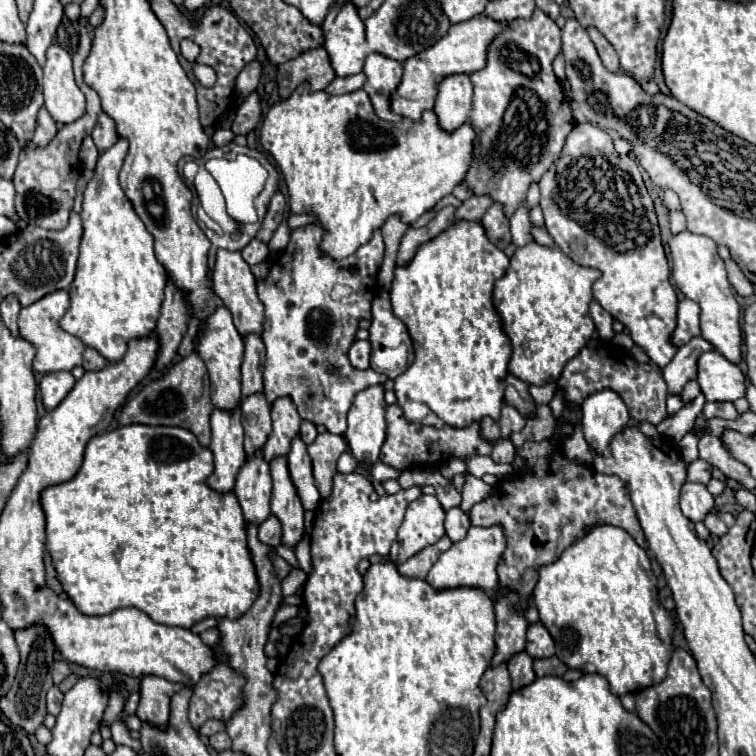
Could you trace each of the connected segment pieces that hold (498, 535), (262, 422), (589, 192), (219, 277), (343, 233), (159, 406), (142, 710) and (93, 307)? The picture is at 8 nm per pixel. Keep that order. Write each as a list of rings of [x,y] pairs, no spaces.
[[[470,527],[468,535],[454,543],[448,551],[444,551],[434,567],[430,569],[426,581],[432,585],[432,589],[442,591],[442,589],[454,589],[454,587],[474,587],[482,589],[486,593],[492,593],[498,585],[498,575],[496,575],[496,565],[506,549],[506,539],[502,533],[502,527]]]
[[[256,393],[256,395],[242,399],[240,413],[242,413],[242,427],[246,433],[244,449],[246,449],[246,455],[252,457],[252,453],[256,453],[256,449],[264,447],[268,433],[272,433],[270,407],[268,407],[264,395]]]
[[[578,123],[568,135],[568,141],[554,169],[544,173],[538,185],[542,193],[540,207],[546,221],[546,231],[552,235],[556,247],[564,255],[572,257],[572,261],[576,261],[578,265],[602,271],[602,277],[594,283],[594,299],[600,301],[600,305],[614,319],[624,323],[634,343],[640,345],[660,369],[664,369],[676,353],[670,337],[676,327],[678,299],[670,283],[670,267],[660,241],[658,219],[652,199],[644,187],[640,165],[630,157],[618,155],[606,131],[596,125]]]
[[[218,249],[216,265],[212,271],[212,283],[214,283],[214,293],[222,299],[222,303],[232,313],[234,325],[236,325],[240,337],[262,335],[262,331],[264,331],[264,305],[256,295],[256,279],[250,273],[248,263],[242,259],[242,255],[238,251]]]
[[[304,83],[300,85],[286,101],[280,101],[276,105],[270,107],[268,115],[264,117],[262,121],[262,129],[260,129],[260,143],[262,147],[274,157],[274,161],[278,163],[284,179],[286,179],[286,185],[288,185],[288,195],[290,195],[290,213],[298,215],[298,213],[310,213],[318,219],[318,225],[326,231],[326,235],[322,237],[320,241],[320,253],[332,257],[334,261],[340,261],[352,253],[356,253],[358,247],[362,247],[364,243],[368,243],[372,239],[372,233],[376,229],[380,229],[384,225],[384,221],[392,215],[398,215],[402,223],[412,223],[416,221],[424,211],[432,209],[440,199],[444,199],[446,195],[452,193],[452,189],[456,187],[456,183],[460,183],[466,175],[466,171],[470,169],[470,163],[472,163],[472,141],[476,139],[476,133],[474,129],[464,123],[460,129],[456,129],[454,133],[446,133],[438,127],[438,117],[434,111],[424,111],[422,113],[422,119],[420,121],[412,121],[412,119],[402,119],[402,123],[386,123],[382,121],[380,117],[376,117],[374,113],[374,107],[370,103],[370,97],[364,89],[358,89],[358,91],[352,91],[352,93],[346,93],[346,95],[328,95],[324,91],[316,91],[316,93],[310,93],[310,87]]]
[[[194,351],[192,355],[184,357],[176,365],[168,369],[168,373],[148,383],[128,405],[122,409],[120,425],[144,423],[144,425],[168,425],[168,427],[182,427],[196,435],[200,445],[210,445],[210,415],[214,405],[210,401],[210,379],[206,377],[206,365],[202,357]]]
[[[154,675],[144,677],[140,685],[140,705],[136,711],[140,721],[148,721],[150,725],[160,725],[160,729],[164,729],[170,717],[170,699],[180,689],[184,689],[182,683],[172,683]]]
[[[118,139],[116,145],[100,155],[94,177],[84,191],[80,213],[84,235],[76,277],[68,291],[72,305],[60,319],[64,331],[96,349],[108,363],[122,361],[132,339],[148,337],[156,329],[166,287],[166,271],[154,255],[154,239],[118,183],[126,153],[128,141]]]

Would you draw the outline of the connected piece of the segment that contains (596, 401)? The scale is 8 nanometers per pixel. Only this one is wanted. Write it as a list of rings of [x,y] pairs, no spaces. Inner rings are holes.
[[[606,389],[590,395],[582,403],[582,431],[592,453],[608,455],[612,437],[626,429],[630,413],[618,393]]]

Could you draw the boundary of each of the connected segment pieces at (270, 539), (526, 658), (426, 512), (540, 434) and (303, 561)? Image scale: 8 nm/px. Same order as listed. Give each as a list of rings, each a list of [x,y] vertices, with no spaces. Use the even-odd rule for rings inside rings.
[[[270,515],[264,523],[258,525],[258,539],[260,539],[260,543],[264,543],[264,545],[278,547],[278,545],[280,545],[280,535],[282,535],[280,521],[278,521],[274,515]]]
[[[526,651],[514,655],[508,663],[508,673],[512,679],[512,689],[522,689],[524,685],[530,685],[536,679],[532,671],[532,657]]]
[[[420,495],[408,505],[398,537],[390,549],[392,563],[400,565],[420,549],[434,545],[444,537],[444,509],[434,495]]]
[[[540,405],[536,411],[536,417],[526,421],[526,427],[520,433],[514,433],[510,439],[516,449],[522,449],[528,441],[544,441],[556,433],[556,421],[550,413],[548,405]]]
[[[304,535],[304,539],[296,545],[296,559],[298,559],[298,565],[300,565],[300,569],[306,573],[306,575],[310,575],[312,573],[312,557],[310,557],[310,541],[308,541],[308,537]]]

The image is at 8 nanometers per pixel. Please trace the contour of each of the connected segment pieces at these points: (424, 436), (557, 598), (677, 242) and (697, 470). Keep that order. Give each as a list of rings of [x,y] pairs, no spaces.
[[[390,405],[386,409],[386,421],[388,421],[388,433],[386,433],[386,441],[382,445],[380,461],[398,469],[398,471],[404,471],[408,467],[416,467],[422,463],[426,463],[426,467],[436,469],[436,465],[442,465],[444,461],[448,461],[452,457],[464,461],[466,457],[474,457],[474,455],[488,455],[490,457],[490,453],[492,453],[492,445],[480,437],[478,423],[472,423],[470,427],[464,427],[464,429],[420,427],[420,425],[408,423],[398,405]]]
[[[594,525],[582,539],[570,545],[556,563],[540,569],[540,579],[534,589],[534,603],[540,623],[558,645],[556,657],[560,657],[568,669],[580,669],[584,675],[598,673],[606,677],[612,693],[622,697],[626,693],[638,693],[648,685],[658,685],[666,677],[668,661],[674,649],[676,623],[658,601],[656,585],[658,581],[652,573],[646,551],[624,529]]]
[[[684,231],[674,235],[670,241],[672,253],[672,277],[678,289],[692,301],[696,301],[702,309],[700,313],[700,329],[702,337],[714,345],[714,349],[724,355],[730,363],[740,365],[742,361],[742,331],[740,331],[740,305],[732,295],[732,287],[726,279],[724,261],[716,253],[716,243],[710,237],[694,235]]]
[[[696,459],[688,465],[688,481],[694,481],[694,483],[702,483],[706,485],[710,479],[712,479],[712,465],[702,461],[702,459]]]

